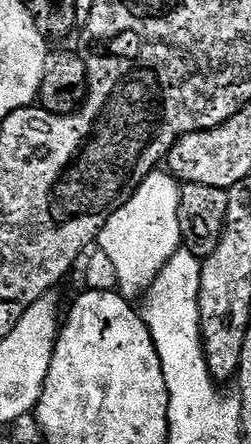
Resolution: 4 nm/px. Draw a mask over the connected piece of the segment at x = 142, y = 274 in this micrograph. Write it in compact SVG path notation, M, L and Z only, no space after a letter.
M155 170L140 182L129 205L112 214L100 230L97 238L98 247L108 254L108 259L116 269L117 291L131 302L145 294L152 282L164 270L168 258L172 258L182 248L180 238L180 194L182 189L166 170Z

